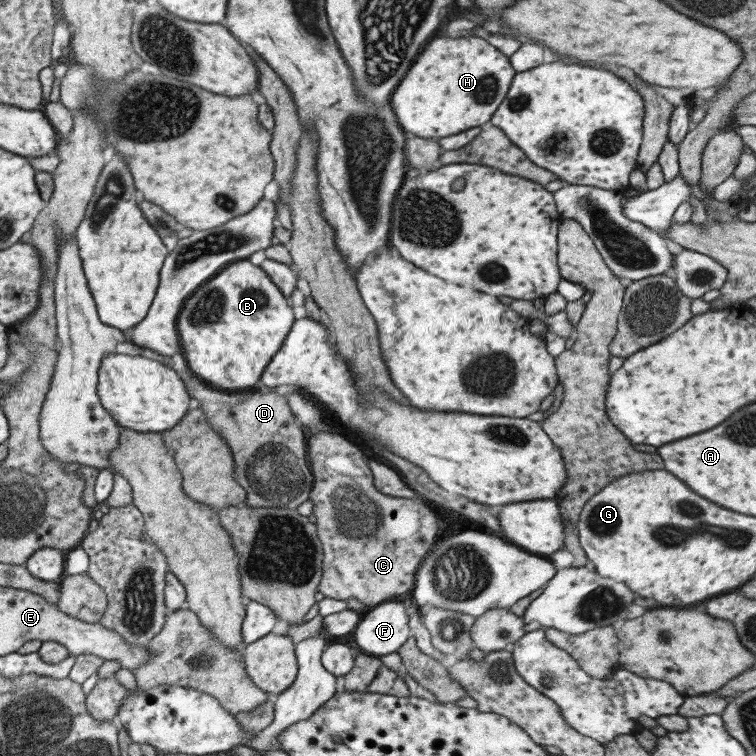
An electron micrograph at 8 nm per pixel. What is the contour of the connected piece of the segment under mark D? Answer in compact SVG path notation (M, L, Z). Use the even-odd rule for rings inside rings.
M160 355L159 360L166 367L176 370L186 384L194 405L204 411L209 425L221 434L222 439L226 439L233 454L235 478L246 491L248 506L294 510L309 499L313 489L313 472L307 460L307 442L302 431L303 424L296 420L288 406L287 394L278 394L275 388L216 391L199 380L192 380L190 372L175 368L172 357Z

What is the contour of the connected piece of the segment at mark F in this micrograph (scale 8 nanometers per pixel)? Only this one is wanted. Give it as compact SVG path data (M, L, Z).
M396 599L370 610L354 629L354 642L366 654L379 658L397 652L410 636L407 607Z

